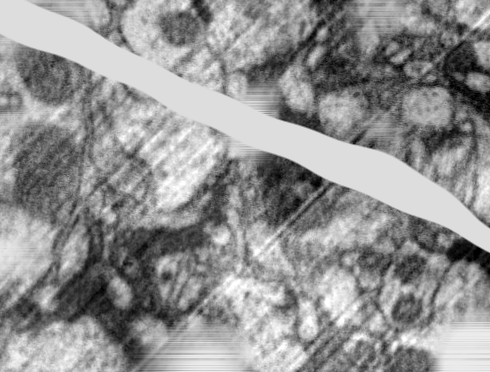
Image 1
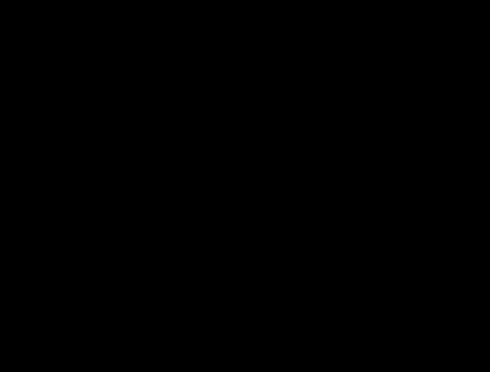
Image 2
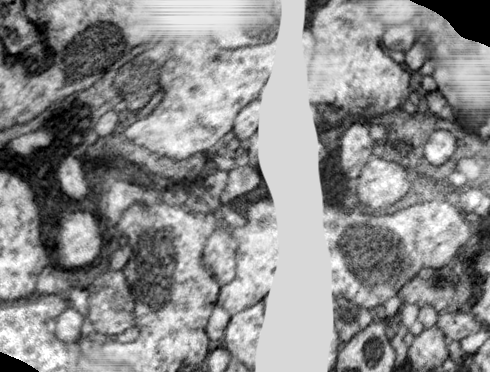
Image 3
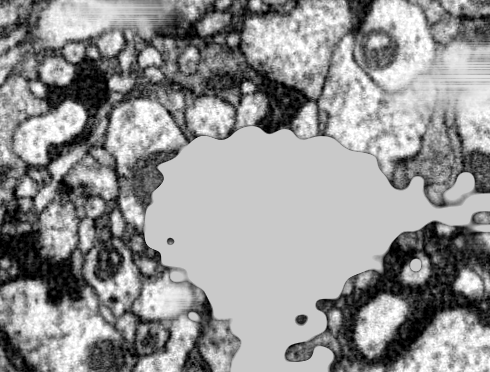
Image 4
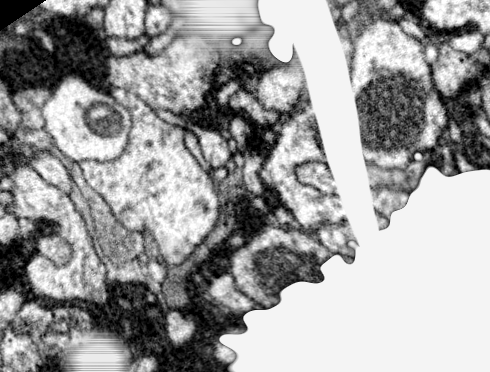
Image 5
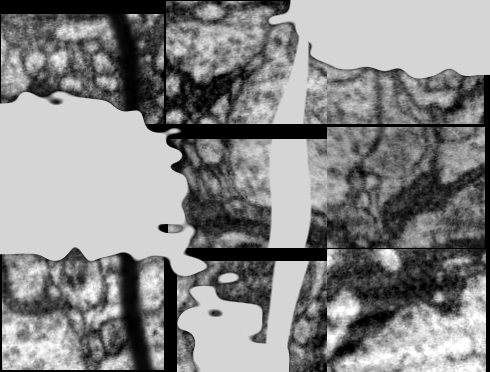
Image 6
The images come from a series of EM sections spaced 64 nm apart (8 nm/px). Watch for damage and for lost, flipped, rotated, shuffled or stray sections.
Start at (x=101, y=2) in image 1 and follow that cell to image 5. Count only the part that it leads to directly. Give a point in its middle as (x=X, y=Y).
(x=49, y=168)

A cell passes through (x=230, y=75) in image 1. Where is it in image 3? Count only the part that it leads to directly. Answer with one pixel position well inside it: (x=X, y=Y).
(x=247, y=120)

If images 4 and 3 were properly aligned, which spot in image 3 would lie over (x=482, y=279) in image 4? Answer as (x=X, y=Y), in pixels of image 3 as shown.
(x=8, y=136)

